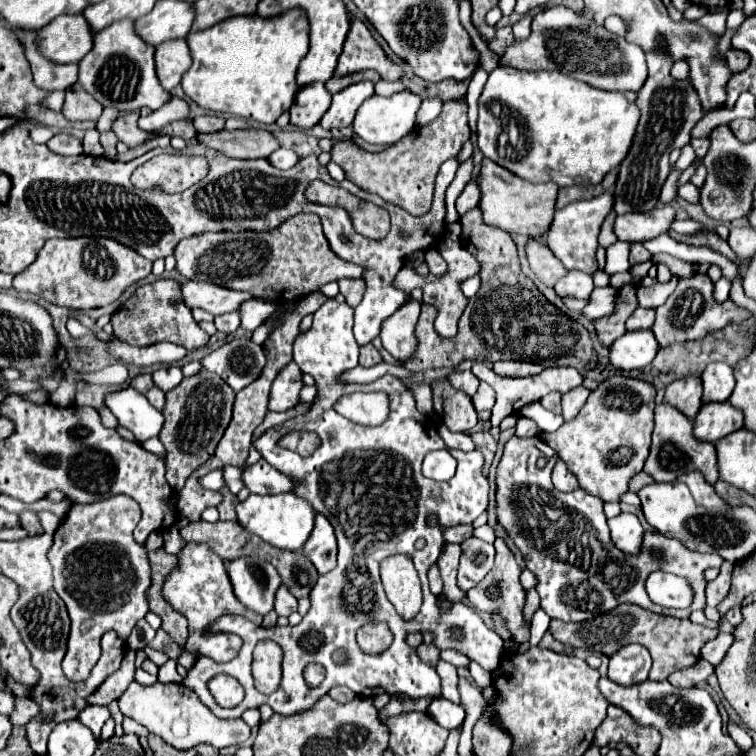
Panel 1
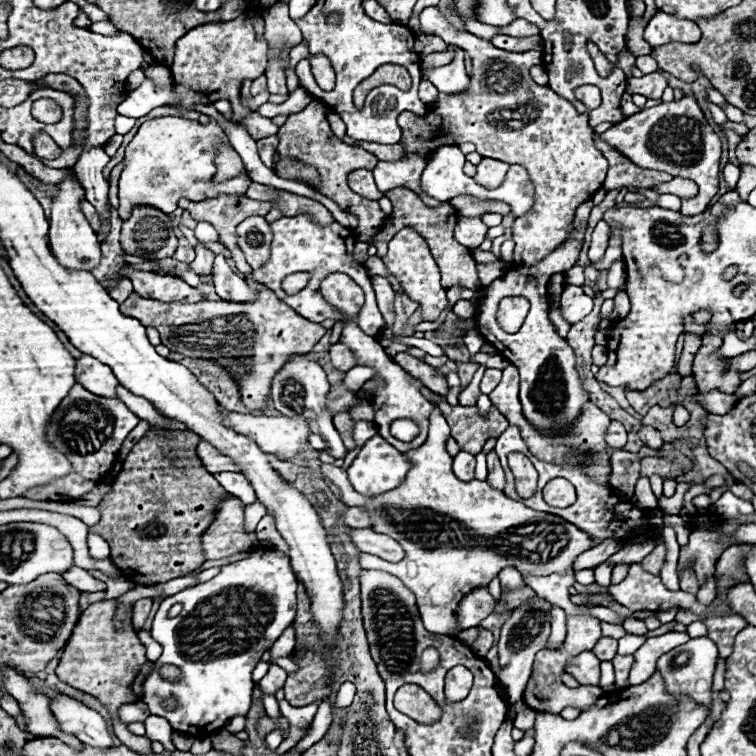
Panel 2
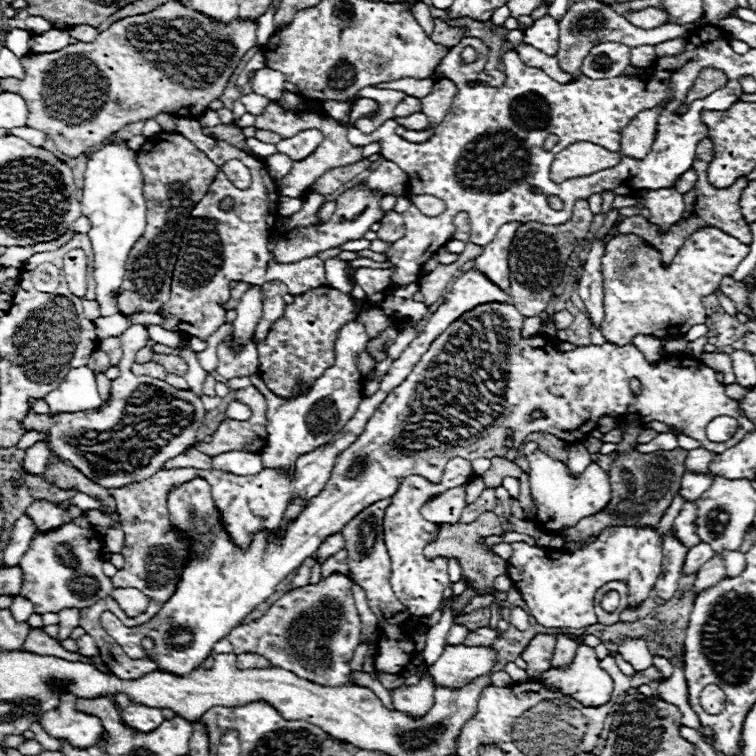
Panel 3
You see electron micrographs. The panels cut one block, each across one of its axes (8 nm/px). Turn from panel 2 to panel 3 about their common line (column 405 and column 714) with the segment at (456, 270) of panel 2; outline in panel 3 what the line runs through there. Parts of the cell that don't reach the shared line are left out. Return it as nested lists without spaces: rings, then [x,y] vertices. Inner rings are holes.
[[[698,170],[698,182],[694,184],[694,188],[690,192],[684,194],[684,202],[686,202],[686,210],[680,218],[680,222],[676,222],[670,232],[666,234],[660,234],[656,226],[652,226],[646,218],[642,216],[632,216],[632,218],[626,218],[622,220],[616,228],[611,228],[608,232],[608,236],[604,238],[610,240],[614,234],[638,234],[642,236],[646,242],[650,242],[652,246],[656,246],[660,252],[662,252],[662,260],[668,262],[668,258],[674,258],[680,244],[684,244],[684,238],[688,238],[692,232],[700,230],[700,228],[719,228],[722,232],[725,232],[731,236],[734,236],[742,243],[750,245],[752,242],[752,234],[748,228],[748,224],[745,222],[740,212],[740,206],[738,206],[738,200],[740,200],[740,194],[742,190],[746,188],[748,184],[748,178],[742,176],[742,178],[736,178],[736,182],[730,186],[730,188],[712,188],[712,184],[708,184],[706,180],[706,172]]]

